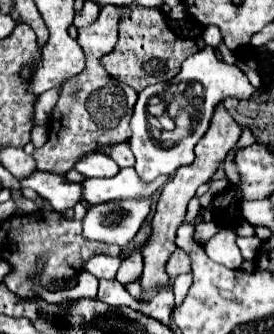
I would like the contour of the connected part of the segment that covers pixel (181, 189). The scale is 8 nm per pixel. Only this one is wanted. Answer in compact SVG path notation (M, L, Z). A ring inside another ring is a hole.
M219 105L219 109L215 111L215 115L211 119L211 125L209 125L205 137L195 145L195 161L191 165L183 165L181 169L177 169L175 175L171 177L171 181L161 189L161 195L159 195L159 201L157 201L157 211L155 211L155 217L153 217L153 233L151 233L151 237L147 239L147 243L141 251L143 263L145 263L145 269L143 269L143 275L141 275L143 289L151 289L151 287L159 287L159 289L167 289L167 291L171 289L169 275L165 273L165 263L167 263L169 255L177 249L175 229L183 223L187 203L195 195L197 187L211 179L211 175L225 161L227 153L231 151L231 147L237 143L239 137L241 137L239 125L229 117L225 107Z

